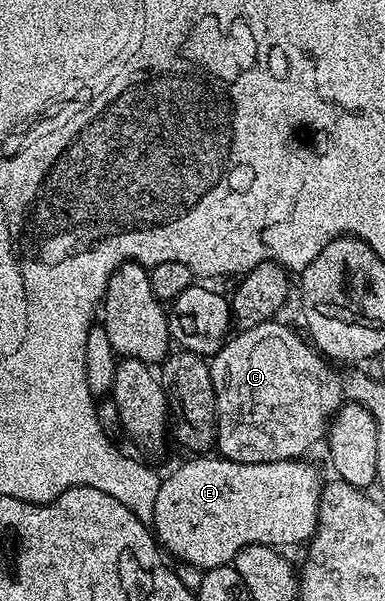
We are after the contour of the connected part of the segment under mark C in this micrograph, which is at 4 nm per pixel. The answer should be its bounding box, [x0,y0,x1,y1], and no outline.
[209,319,344,464]

